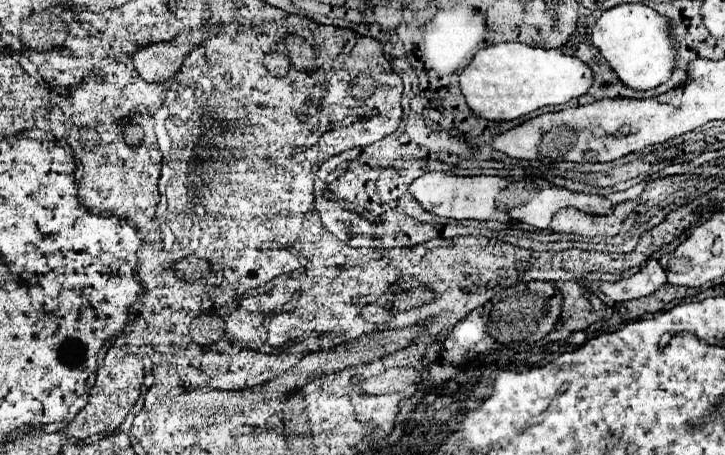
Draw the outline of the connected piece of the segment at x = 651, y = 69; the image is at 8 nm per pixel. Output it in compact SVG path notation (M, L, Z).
M623 3L605 11L593 27L593 43L617 77L633 89L655 89L677 67L677 43L671 39L671 21L643 3Z

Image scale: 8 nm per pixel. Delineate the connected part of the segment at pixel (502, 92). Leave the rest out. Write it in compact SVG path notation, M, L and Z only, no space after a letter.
M497 43L481 49L473 61L461 73L461 91L467 99L471 111L489 121L509 121L519 119L545 105L561 105L573 97L585 95L593 85L593 69L585 65L579 57L569 57L561 49L531 47L527 43Z

